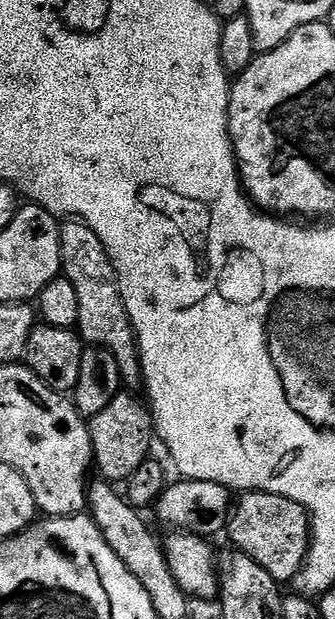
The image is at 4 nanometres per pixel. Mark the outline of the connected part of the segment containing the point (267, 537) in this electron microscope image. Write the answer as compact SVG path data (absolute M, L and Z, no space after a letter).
M247 491L237 496L228 520L228 532L233 546L242 551L260 569L268 569L268 573L279 585L286 585L289 579L297 580L302 573L302 566L310 552L310 515L296 501L283 495L273 495L263 491Z

